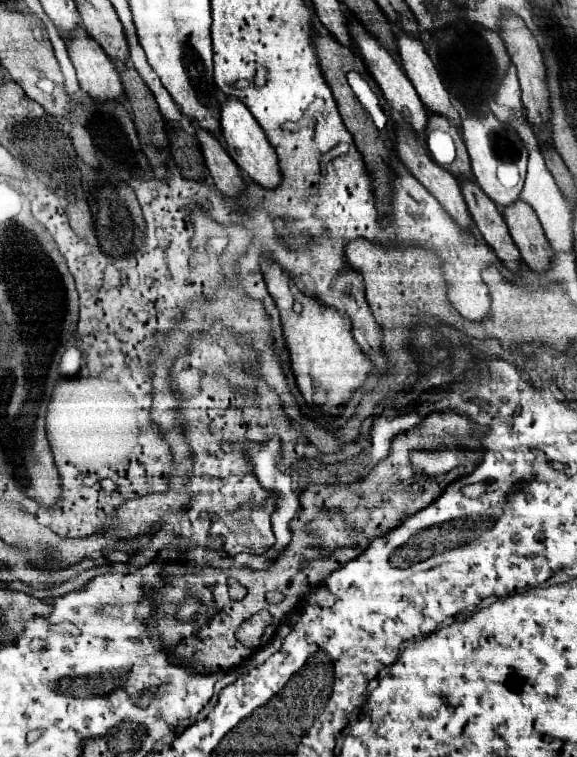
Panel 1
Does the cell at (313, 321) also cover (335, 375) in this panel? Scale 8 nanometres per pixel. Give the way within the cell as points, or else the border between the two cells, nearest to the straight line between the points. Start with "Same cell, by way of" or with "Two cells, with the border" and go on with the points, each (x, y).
Same cell, by way of (322, 354), (334, 363)

